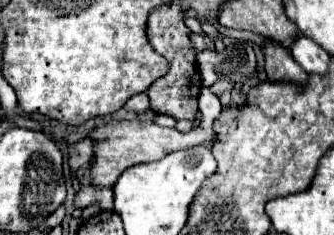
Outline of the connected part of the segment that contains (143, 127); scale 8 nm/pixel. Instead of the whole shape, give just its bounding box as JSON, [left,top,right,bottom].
[89,87,221,187]

